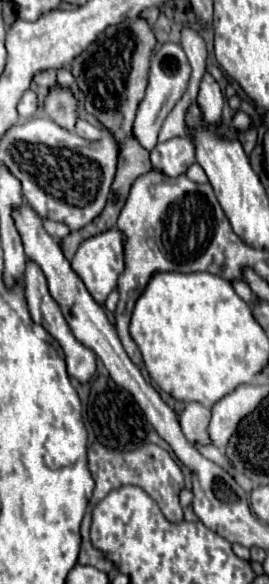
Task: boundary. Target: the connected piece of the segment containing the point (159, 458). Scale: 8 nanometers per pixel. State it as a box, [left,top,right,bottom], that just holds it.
[78,444,184,564]

